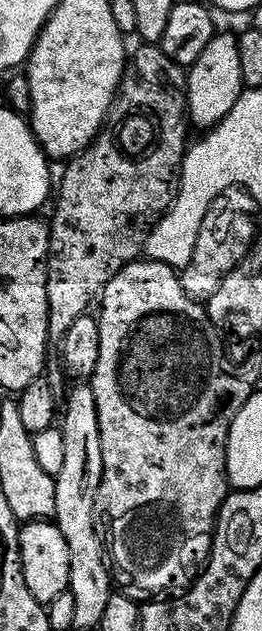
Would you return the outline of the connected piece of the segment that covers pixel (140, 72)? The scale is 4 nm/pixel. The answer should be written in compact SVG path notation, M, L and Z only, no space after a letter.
M140 45L136 52L127 56L124 65L124 76L120 78L120 87L116 90L116 97L112 100L112 108L108 110L108 116L104 119L104 126L93 139L89 147L79 151L67 160L64 176L59 176L58 190L54 195L56 208L52 211L50 226L48 228L48 280L46 281L46 301L48 302L48 341L52 345L63 344L66 333L70 325L77 317L82 317L97 302L98 296L103 292L105 285L123 269L124 264L131 263L143 252L144 242L152 234L152 228L159 223L161 217L172 206L173 199L176 198L176 191L180 188L180 166L184 160L186 142L184 138L190 132L188 122L188 77L185 68L179 67L166 53L162 53L159 45Z

